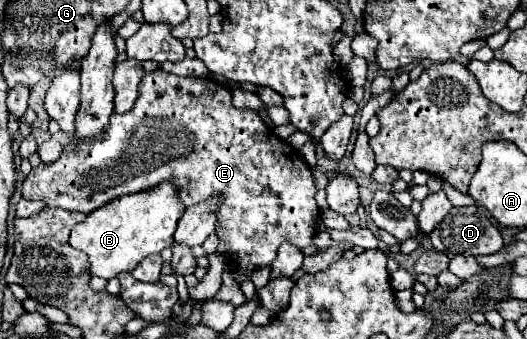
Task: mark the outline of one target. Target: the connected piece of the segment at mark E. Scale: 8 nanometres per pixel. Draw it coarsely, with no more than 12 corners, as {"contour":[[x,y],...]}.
{"contour":[[145,72],[131,112],[21,184],[93,212],[171,182],[219,200],[241,284],[321,210],[301,154],[213,78]]}

